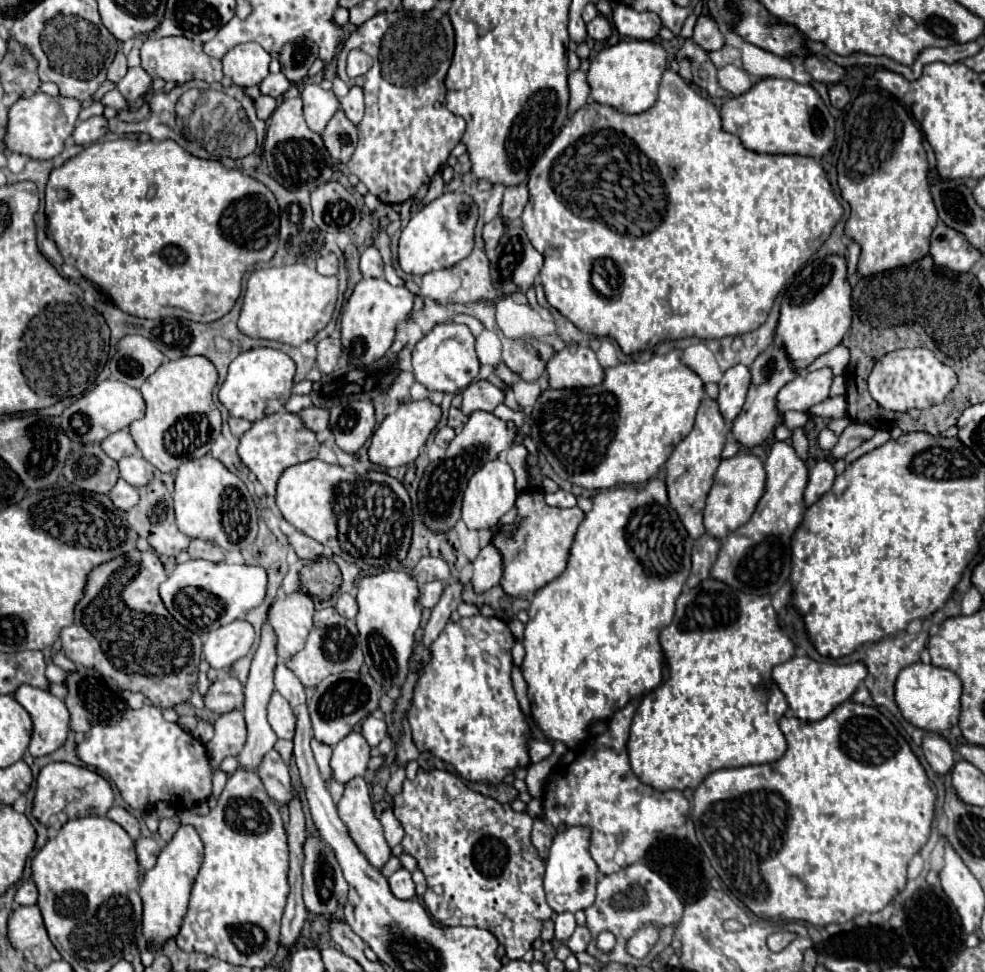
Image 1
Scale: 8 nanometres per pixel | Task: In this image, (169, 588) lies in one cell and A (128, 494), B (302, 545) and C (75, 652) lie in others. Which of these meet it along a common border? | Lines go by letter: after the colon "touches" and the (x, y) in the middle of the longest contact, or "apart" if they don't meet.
A: apart
B: apart
C: touches (171, 613)

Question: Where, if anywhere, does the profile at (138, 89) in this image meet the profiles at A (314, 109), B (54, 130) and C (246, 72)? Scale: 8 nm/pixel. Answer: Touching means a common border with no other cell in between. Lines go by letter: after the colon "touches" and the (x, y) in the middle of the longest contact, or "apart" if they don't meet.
A: apart
B: apart
C: apart

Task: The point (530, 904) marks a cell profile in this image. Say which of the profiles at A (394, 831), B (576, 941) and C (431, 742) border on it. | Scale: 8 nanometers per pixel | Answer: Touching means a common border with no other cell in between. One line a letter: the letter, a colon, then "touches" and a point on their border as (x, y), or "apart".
A: touches (400, 823)
B: apart
C: touches (459, 776)

